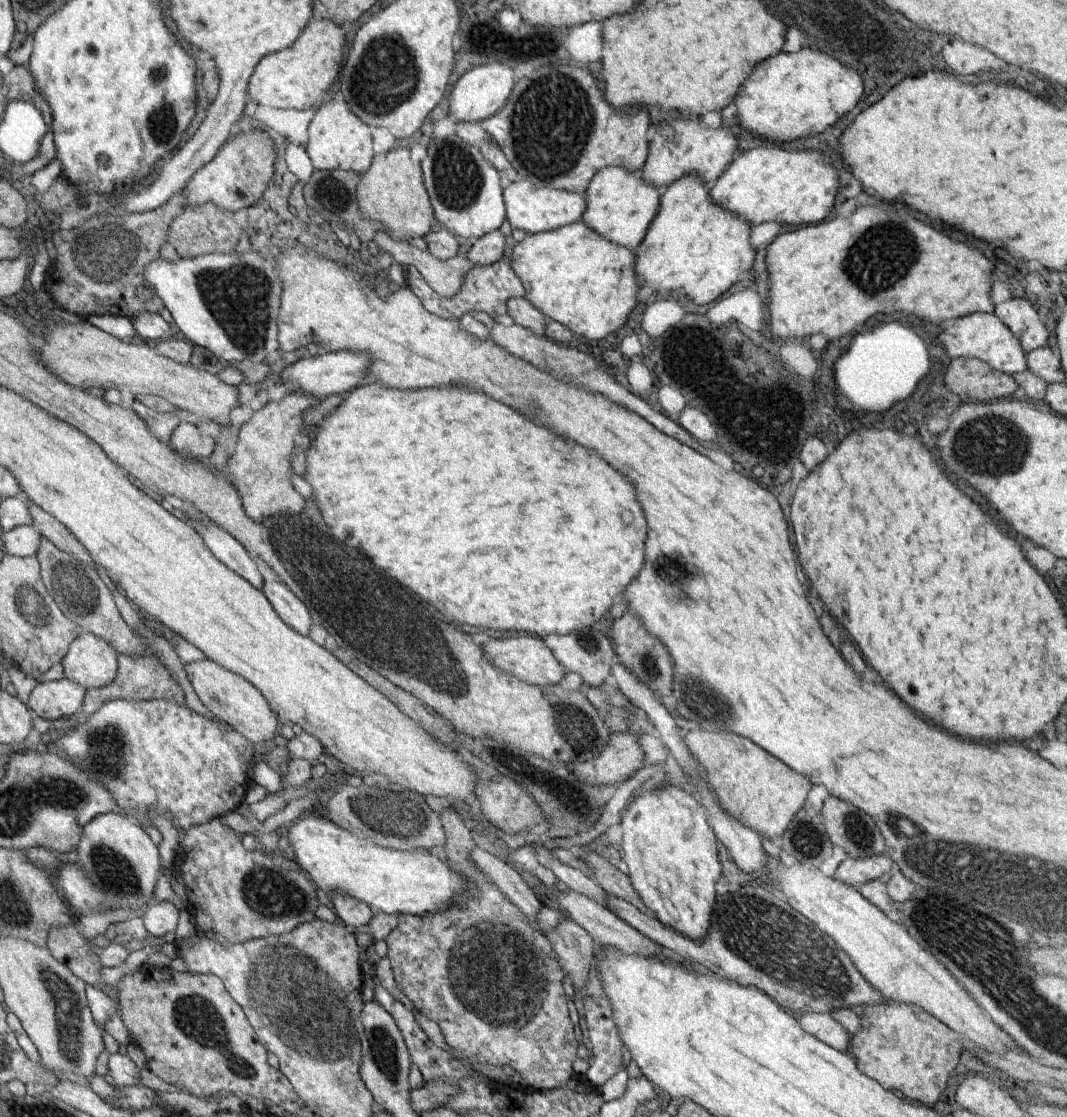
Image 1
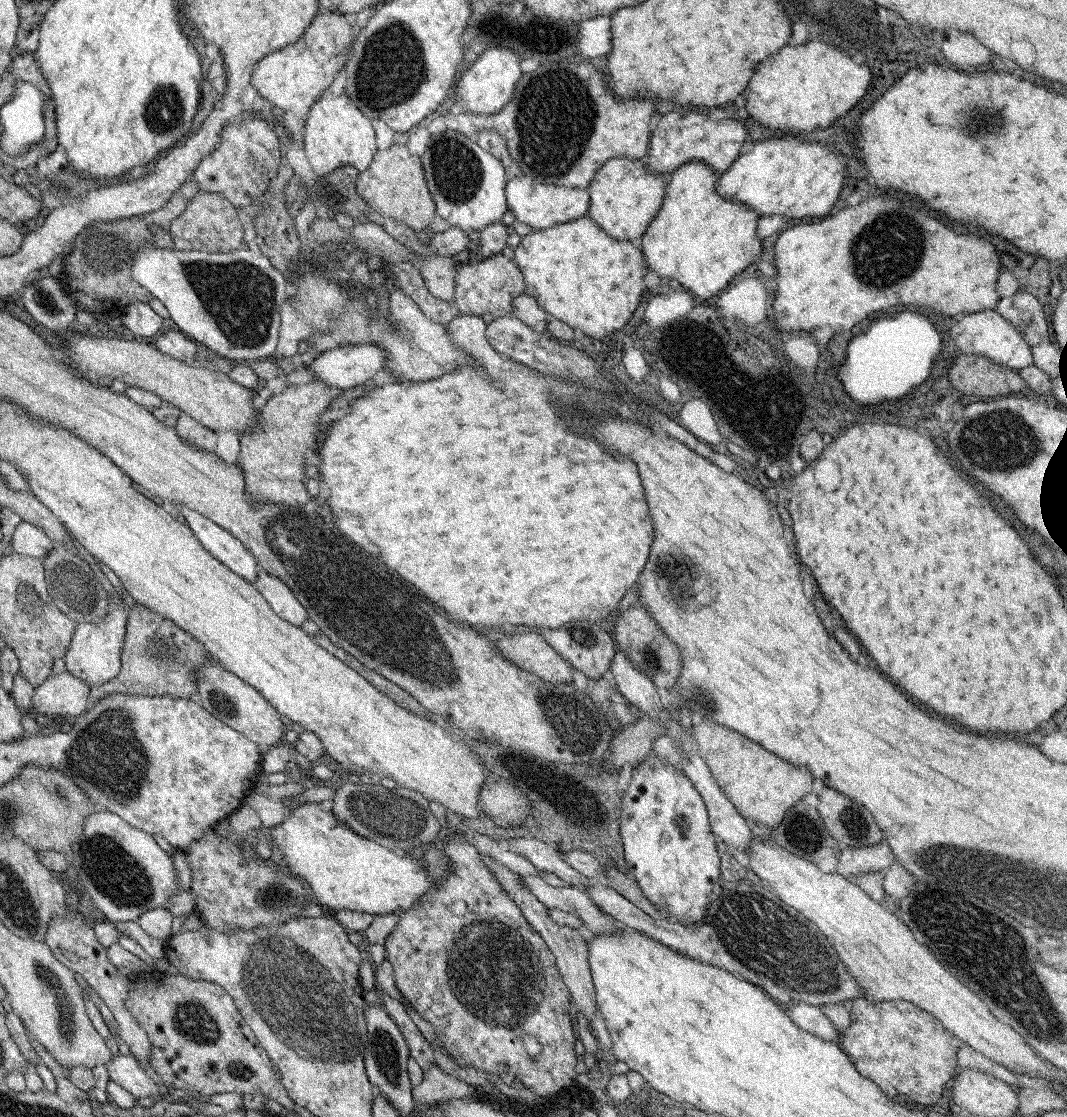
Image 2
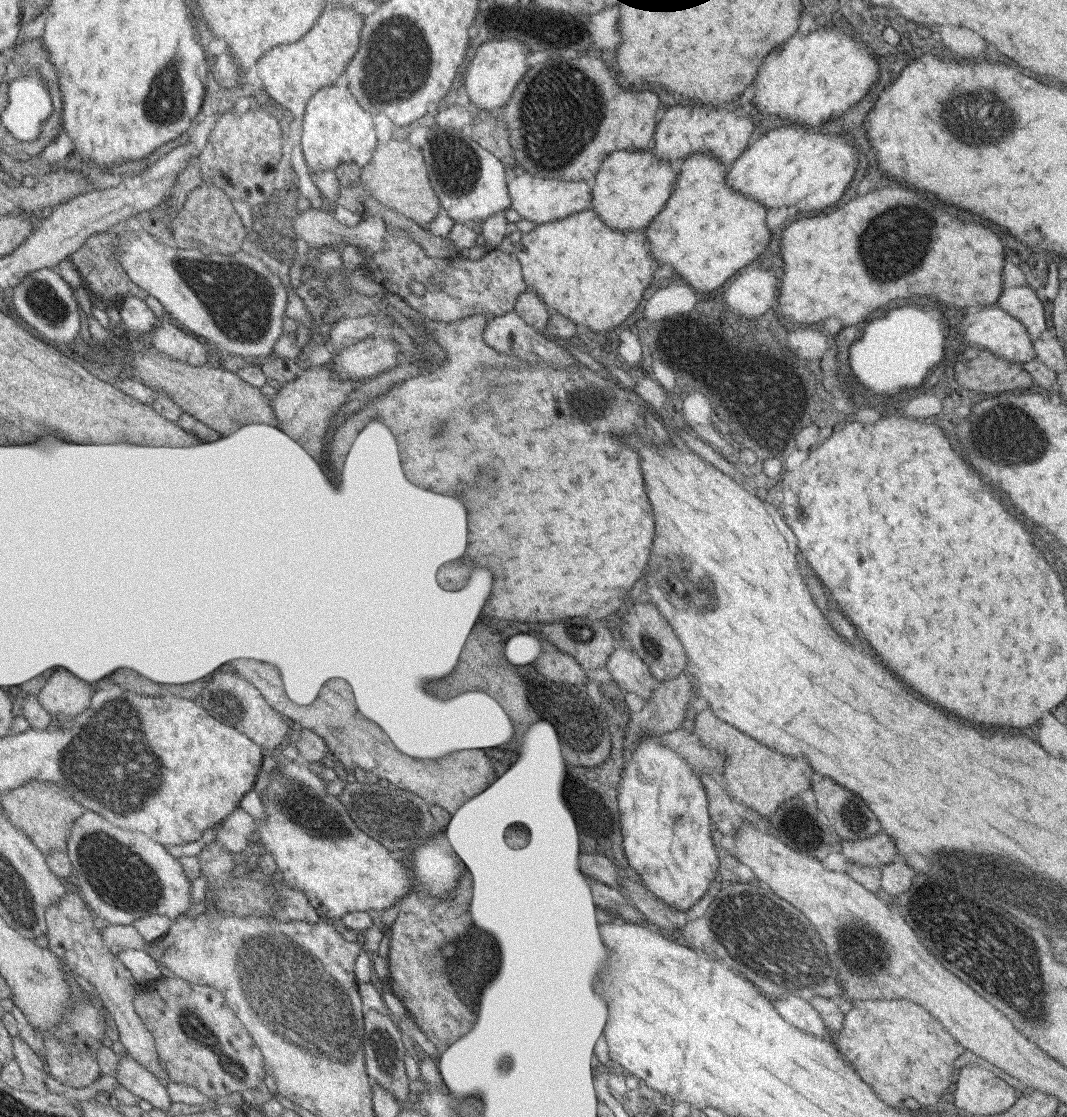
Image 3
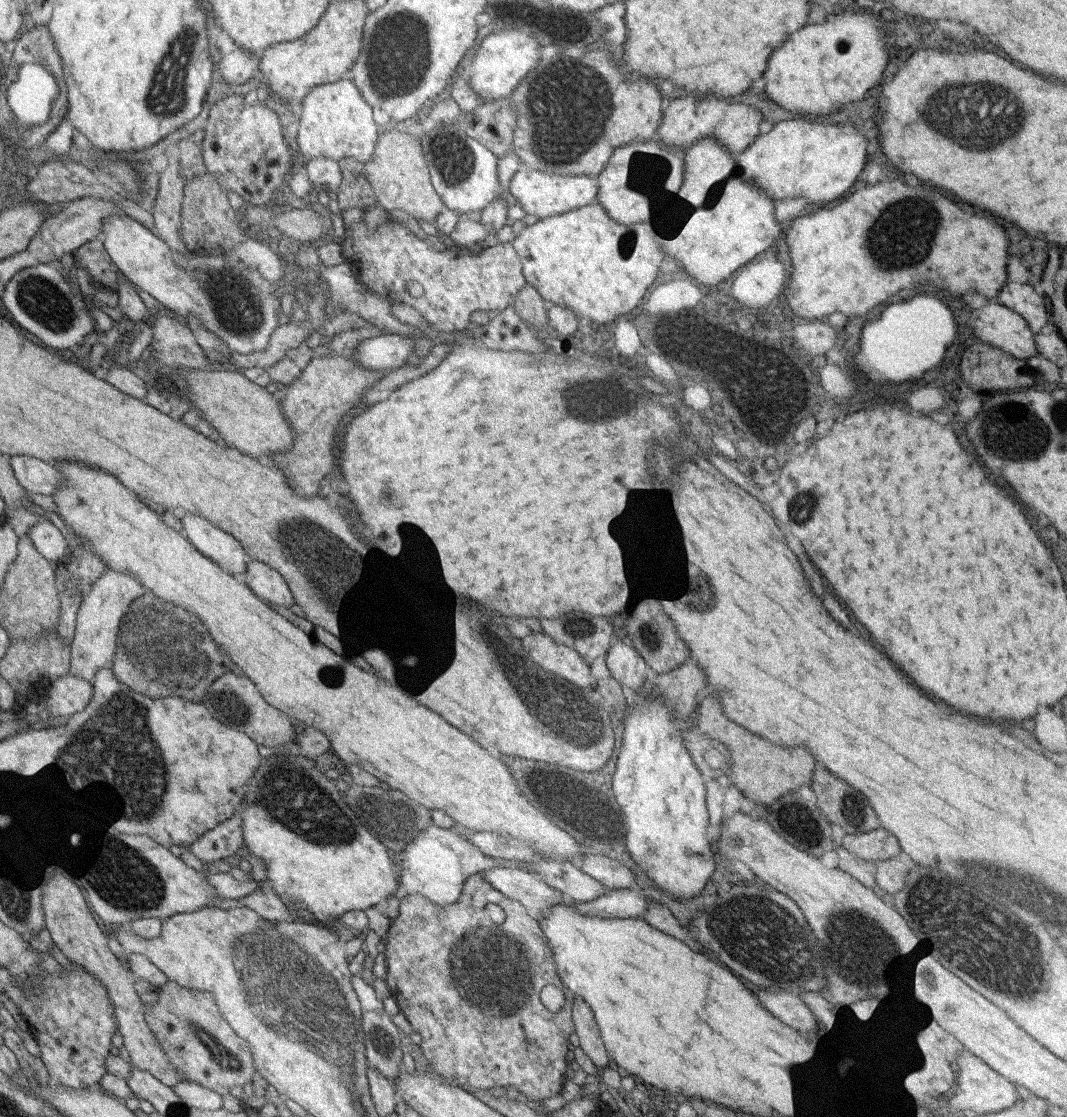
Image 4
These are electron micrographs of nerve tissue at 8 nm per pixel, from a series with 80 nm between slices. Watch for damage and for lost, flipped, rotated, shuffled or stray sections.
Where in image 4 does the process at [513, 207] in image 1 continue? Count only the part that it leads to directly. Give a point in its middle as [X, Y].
[539, 194]

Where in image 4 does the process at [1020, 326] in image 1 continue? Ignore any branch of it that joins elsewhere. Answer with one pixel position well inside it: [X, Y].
[1024, 299]

